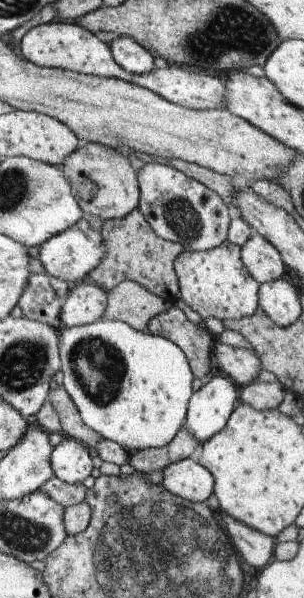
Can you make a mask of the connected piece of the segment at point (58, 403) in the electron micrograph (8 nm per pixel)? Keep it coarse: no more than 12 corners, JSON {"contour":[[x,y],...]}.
{"contour":[[64,386],[48,393],[62,434],[96,447],[103,439],[82,421]]}

